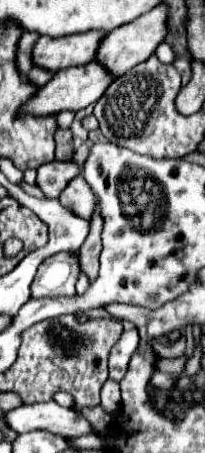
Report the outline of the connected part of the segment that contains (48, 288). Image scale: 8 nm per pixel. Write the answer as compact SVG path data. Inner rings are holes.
M58 252L38 266L38 274L32 282L34 298L58 298L74 296L74 284L78 280L78 260L68 252Z

